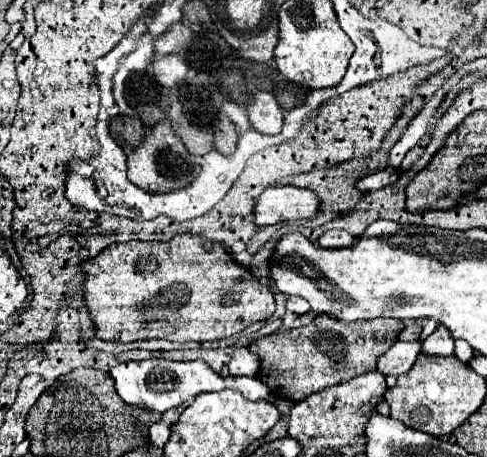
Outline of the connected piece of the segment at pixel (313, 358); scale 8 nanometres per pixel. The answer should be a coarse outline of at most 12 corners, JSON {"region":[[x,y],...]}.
{"region":[[319,315],[249,349],[297,403],[375,371],[405,323]]}

